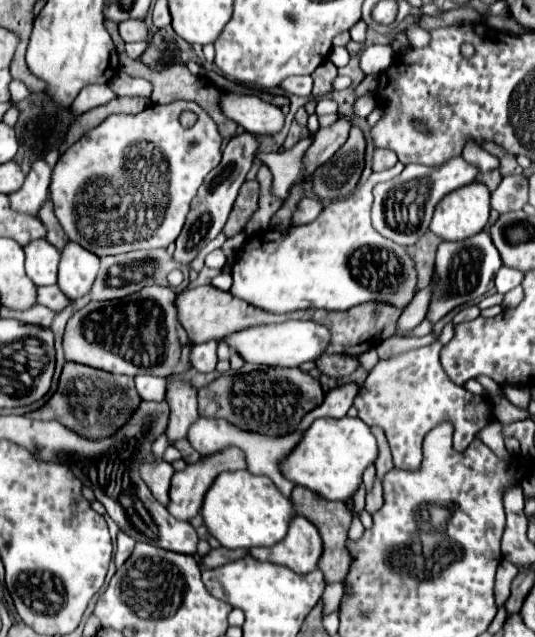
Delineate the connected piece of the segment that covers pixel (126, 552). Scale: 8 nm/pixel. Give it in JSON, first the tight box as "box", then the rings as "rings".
{"box":[115,532,135,568],"rings":[[[119,532],[119,536],[117,536],[117,552],[115,552],[115,566],[117,566],[117,568],[121,568],[123,562],[131,556],[133,546],[135,546],[135,540],[129,538],[127,534]]]}

